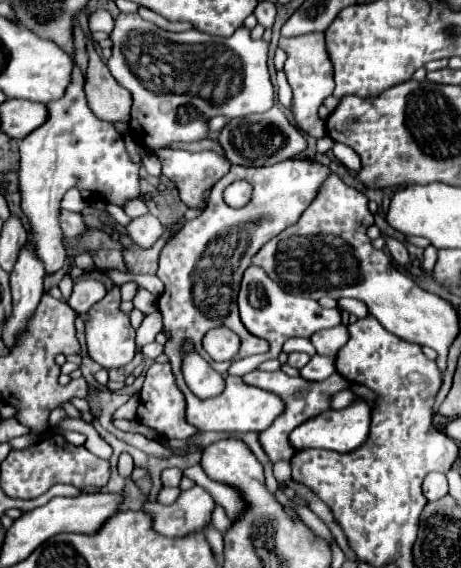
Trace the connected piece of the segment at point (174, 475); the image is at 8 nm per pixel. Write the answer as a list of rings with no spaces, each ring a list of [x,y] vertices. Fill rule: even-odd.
[[[177,467],[165,469],[165,471],[161,473],[161,481],[163,481],[163,485],[167,485],[167,487],[179,487],[179,481],[181,481],[181,469],[177,469]]]

